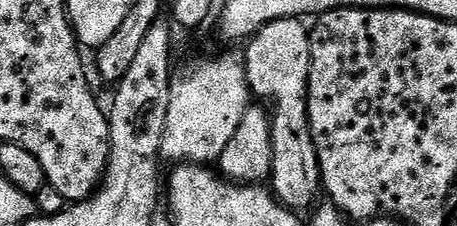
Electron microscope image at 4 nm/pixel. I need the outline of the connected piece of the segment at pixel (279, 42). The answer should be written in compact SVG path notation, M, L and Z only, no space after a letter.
M295 17L292 19L277 19L276 21L268 21L262 26L255 35L251 35L248 42L245 44L246 51L244 50L244 62L246 64L246 80L250 86L250 94L255 100L261 101L263 104L268 105L270 112L270 124L272 125L272 153L274 160L272 161L272 169L270 170L269 182L274 183L272 186L273 194L276 196L279 203L291 209L299 209L298 207L315 206L314 198L320 195L320 184L322 182L322 175L318 172L318 154L314 148L312 141L312 133L308 125L308 109L306 108L306 90L308 89L308 77L310 76L310 33L307 24L301 18Z

